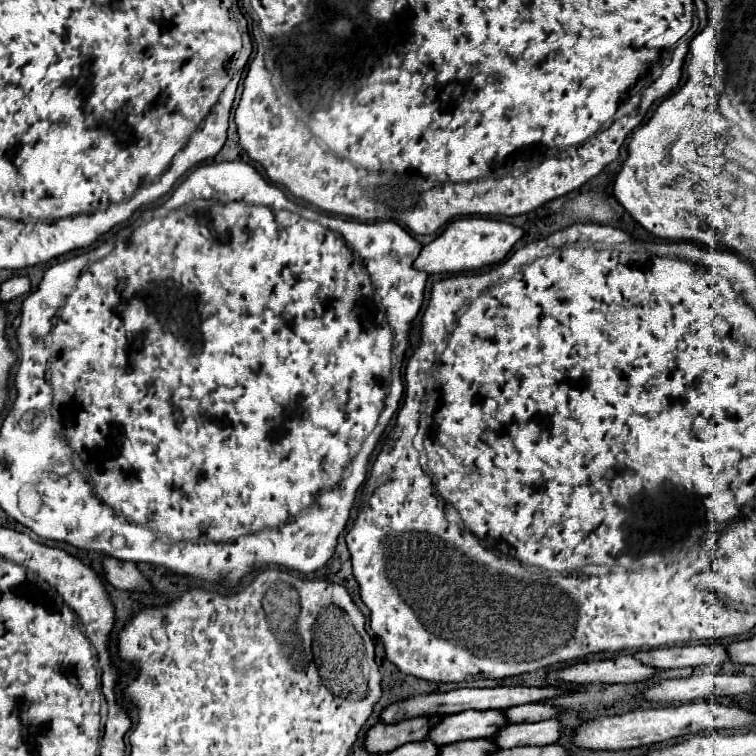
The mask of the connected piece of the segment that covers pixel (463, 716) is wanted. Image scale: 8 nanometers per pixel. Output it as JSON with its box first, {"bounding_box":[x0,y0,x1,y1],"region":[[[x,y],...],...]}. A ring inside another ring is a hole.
{"bounding_box":[430,710,508,746],"region":[[[466,710],[444,718],[436,728],[430,730],[430,740],[438,746],[454,744],[460,740],[492,738],[498,728],[508,726],[508,718],[502,710]]]}

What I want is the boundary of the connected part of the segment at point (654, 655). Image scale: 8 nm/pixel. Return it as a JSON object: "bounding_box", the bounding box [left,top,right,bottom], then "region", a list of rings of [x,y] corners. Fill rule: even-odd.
{"bounding_box":[634,644,730,670],"region":[[[714,644],[656,648],[648,652],[636,652],[634,658],[662,670],[684,668],[684,666],[704,666],[704,664],[724,664],[730,660],[726,646],[714,646]]]}

